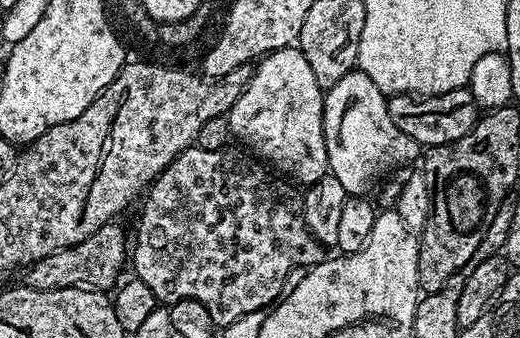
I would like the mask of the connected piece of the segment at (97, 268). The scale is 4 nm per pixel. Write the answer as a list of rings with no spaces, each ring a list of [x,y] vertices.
[[[117,221],[106,222],[88,240],[80,240],[80,244],[64,248],[52,256],[44,256],[40,261],[25,267],[25,285],[34,290],[63,290],[80,286],[91,290],[110,292],[119,285],[118,273],[122,265],[128,262],[128,238],[126,242],[126,230],[117,226]]]

